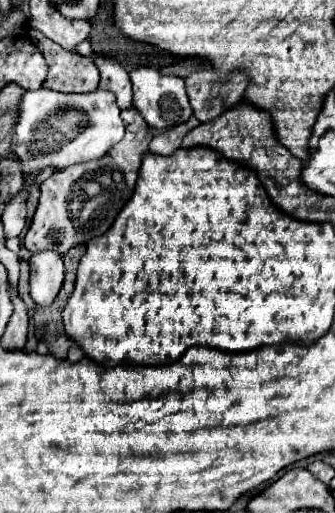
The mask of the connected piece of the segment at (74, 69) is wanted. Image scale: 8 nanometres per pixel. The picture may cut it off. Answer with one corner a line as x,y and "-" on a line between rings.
33,32
31,38
47,60
49,76
43,88
57,92
93,92
99,84
99,70
91,58
77,52
67,52
53,40
45,38
41,32

